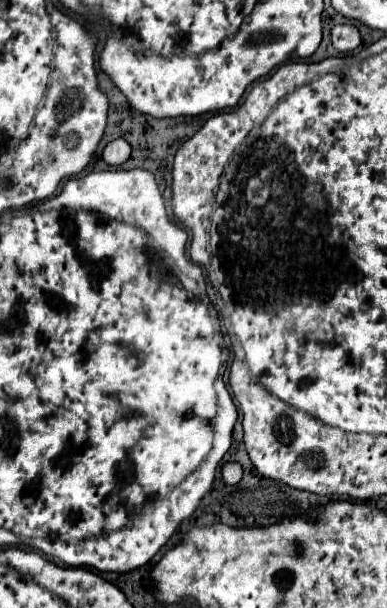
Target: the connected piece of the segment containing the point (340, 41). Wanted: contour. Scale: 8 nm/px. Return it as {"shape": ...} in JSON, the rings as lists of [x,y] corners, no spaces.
{"shape":[[[334,25],[332,27],[332,45],[340,53],[354,51],[360,45],[358,29],[354,25]]]}

